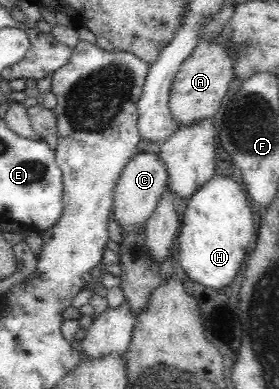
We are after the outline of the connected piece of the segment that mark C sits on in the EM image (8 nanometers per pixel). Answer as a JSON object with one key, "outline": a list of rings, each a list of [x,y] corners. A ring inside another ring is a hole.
{"outline":[[[143,152],[132,157],[121,171],[113,191],[111,215],[119,228],[136,230],[146,226],[160,201],[160,195],[165,191],[166,182],[167,170],[162,157],[158,158],[152,152]]]}

